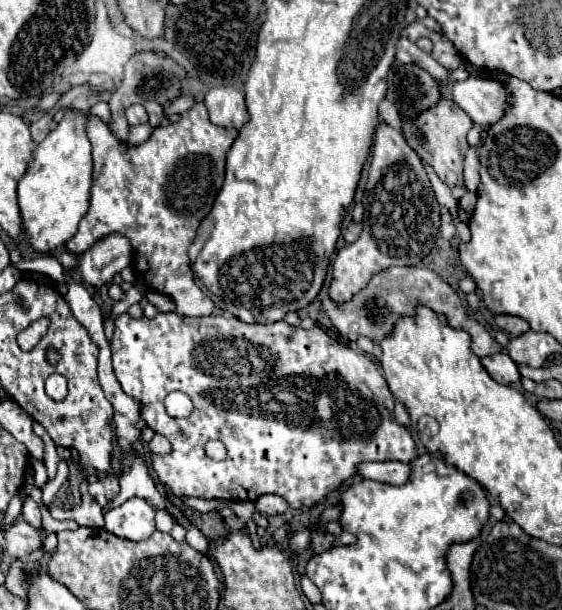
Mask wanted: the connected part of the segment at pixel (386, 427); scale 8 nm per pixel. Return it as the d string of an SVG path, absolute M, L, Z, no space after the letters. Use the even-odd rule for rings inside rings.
M159 312L155 318L145 318L145 316L143 318L131 318L129 314L121 314L115 320L115 334L113 334L113 342L111 342L113 368L115 368L117 380L121 382L123 390L129 396L141 400L147 406L143 412L143 420L147 422L147 426L153 432L163 434L173 446L173 452L167 456L153 454L153 470L157 472L157 478L175 492L175 496L185 494L185 496L195 496L195 498L205 498L205 500L215 498L215 500L229 500L229 502L235 502L235 500L255 502L263 494L277 494L277 496L283 496L291 508L309 508L309 506L321 502L329 492L339 490L347 480L351 480L357 474L359 464L363 464L363 462L375 462L375 460L411 462L415 458L415 442L405 428L401 428L401 426L397 428L397 422L393 418L395 400L387 388L387 382L385 382L377 362L371 356L339 344L319 326L303 330L303 328L289 326L283 320L271 322L271 324L245 324L235 316L223 316L223 314L219 314L219 316L211 314L205 318L207 318L207 330L199 324L199 318L185 318L185 316L179 316L175 312L167 312L167 314ZM173 390L189 394L189 398L195 406L189 418L177 420L177 418L167 416L165 406L163 406L163 398ZM355 426L363 426L363 434L355 434ZM209 440L221 440L225 444L225 448L227 448L225 460L215 462L215 460L207 458L207 454L203 452L203 444Z

